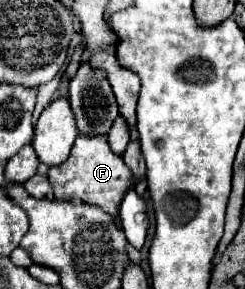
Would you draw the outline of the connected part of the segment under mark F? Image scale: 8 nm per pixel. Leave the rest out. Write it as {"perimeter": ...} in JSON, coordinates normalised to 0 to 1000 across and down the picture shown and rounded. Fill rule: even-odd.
{"perimeter":[[[322,467],[273,557],[249,571],[200,578],[192,612],[208,626],[224,689],[241,689],[241,696],[331,696],[355,709],[396,709],[429,737],[445,737],[461,751],[461,772],[486,785],[486,709],[494,709],[510,668],[543,647],[543,599],[510,571],[502,543],[469,536],[445,516],[429,467],[388,467],[388,474]]]}

